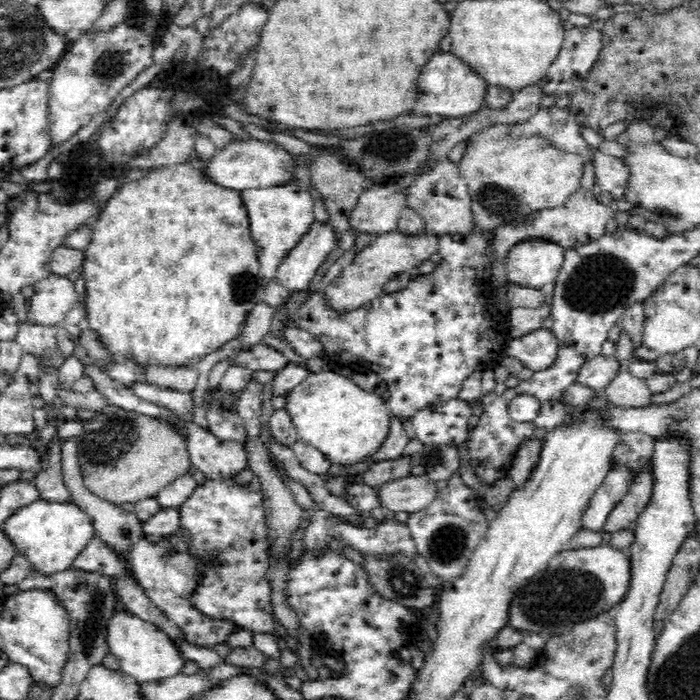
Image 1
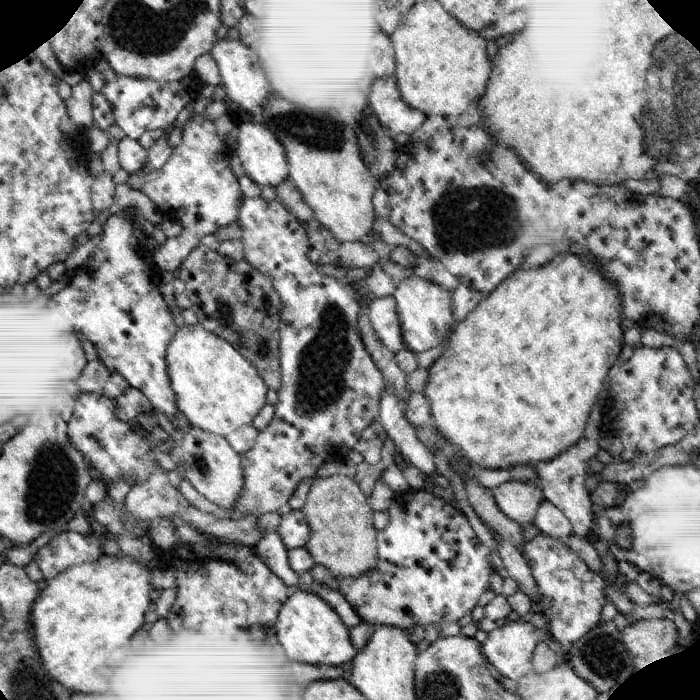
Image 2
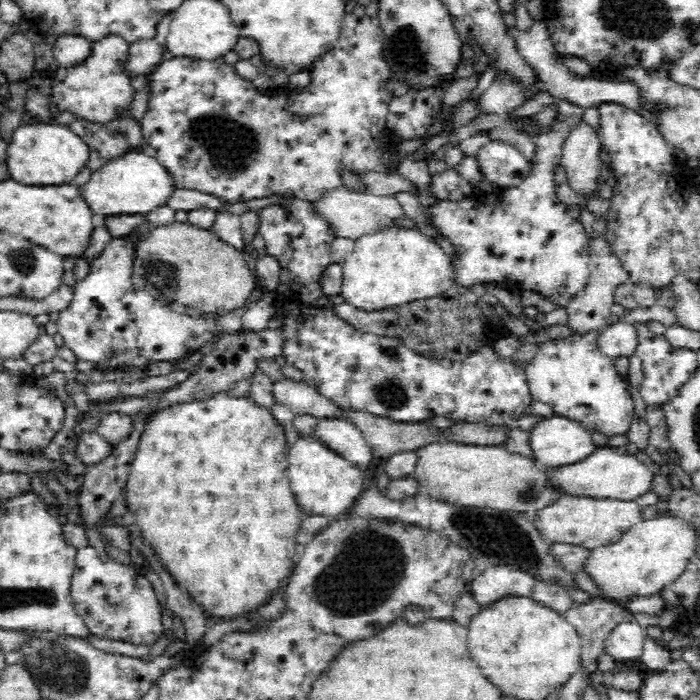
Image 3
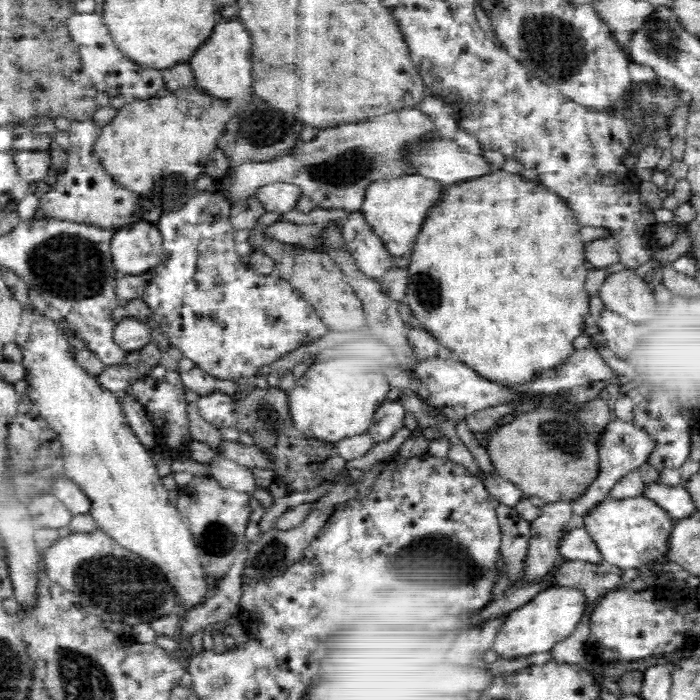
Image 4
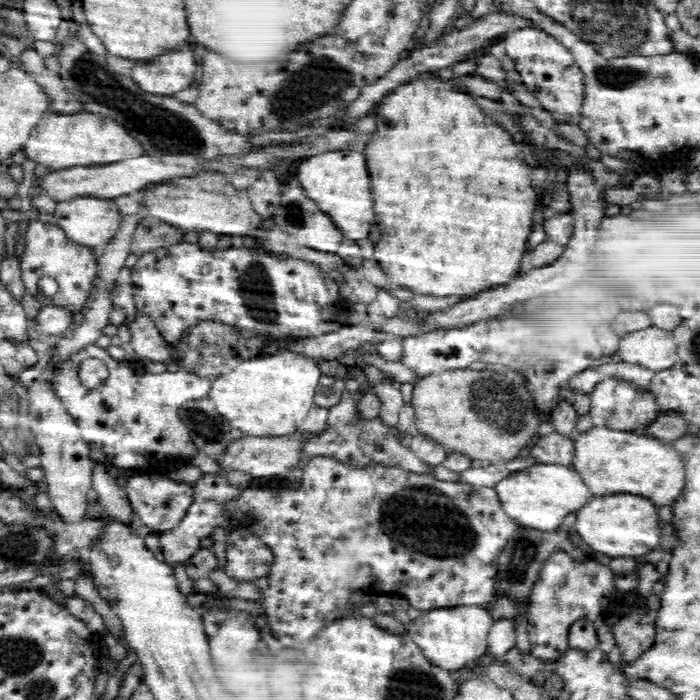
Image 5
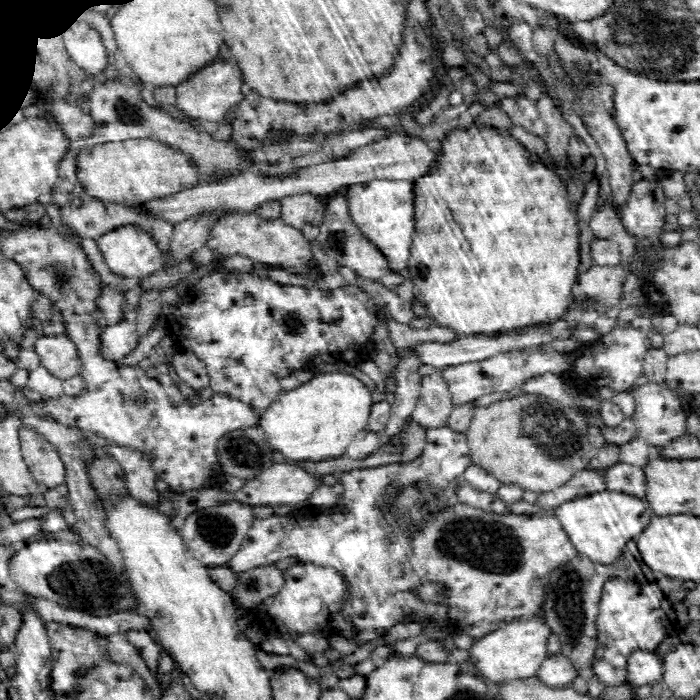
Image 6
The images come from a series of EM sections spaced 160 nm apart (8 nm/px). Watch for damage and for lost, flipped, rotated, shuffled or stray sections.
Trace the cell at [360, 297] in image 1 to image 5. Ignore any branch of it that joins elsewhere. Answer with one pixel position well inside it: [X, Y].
[206, 203]

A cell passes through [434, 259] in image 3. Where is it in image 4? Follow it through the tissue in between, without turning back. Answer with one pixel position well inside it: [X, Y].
[333, 401]

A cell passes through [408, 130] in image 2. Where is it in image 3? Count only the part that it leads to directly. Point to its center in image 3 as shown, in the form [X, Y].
[498, 582]

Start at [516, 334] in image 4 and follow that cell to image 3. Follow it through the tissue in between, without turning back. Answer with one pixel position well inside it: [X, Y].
[208, 486]

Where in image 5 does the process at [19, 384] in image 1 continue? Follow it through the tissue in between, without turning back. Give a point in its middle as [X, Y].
[616, 405]

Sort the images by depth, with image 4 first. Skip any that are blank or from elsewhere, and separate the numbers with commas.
4, 1, 6, 5, 3, 2

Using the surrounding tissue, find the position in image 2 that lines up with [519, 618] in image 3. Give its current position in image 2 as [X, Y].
[424, 70]

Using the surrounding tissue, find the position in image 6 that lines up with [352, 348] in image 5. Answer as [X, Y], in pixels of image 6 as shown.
[397, 376]

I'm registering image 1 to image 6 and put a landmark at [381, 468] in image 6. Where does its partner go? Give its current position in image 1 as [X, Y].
[284, 478]

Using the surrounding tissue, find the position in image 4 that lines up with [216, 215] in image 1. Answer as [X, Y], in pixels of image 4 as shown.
[451, 206]

